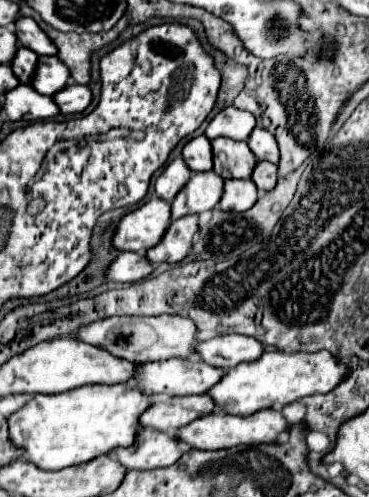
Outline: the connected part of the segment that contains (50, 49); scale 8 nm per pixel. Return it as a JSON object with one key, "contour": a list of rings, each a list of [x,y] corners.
{"contour":[[[30,17],[16,19],[16,35],[22,47],[32,49],[38,55],[56,55],[56,45],[48,35],[38,27],[38,23]]]}

